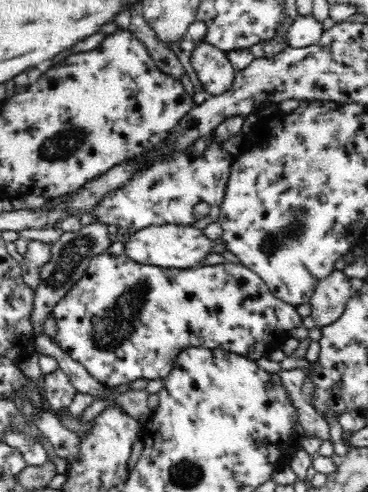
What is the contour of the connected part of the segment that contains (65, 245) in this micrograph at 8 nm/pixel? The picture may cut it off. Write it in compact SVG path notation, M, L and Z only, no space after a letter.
M92 223L92 225L83 226L80 231L74 233L64 233L52 249L52 259L42 267L40 273L40 286L35 290L35 300L33 305L33 314L31 317L34 324L33 332L42 333L44 321L48 314L52 313L52 308L58 303L70 289L82 278L86 272L90 260L96 255L105 254L107 248L111 245L108 239L109 233L104 225Z

